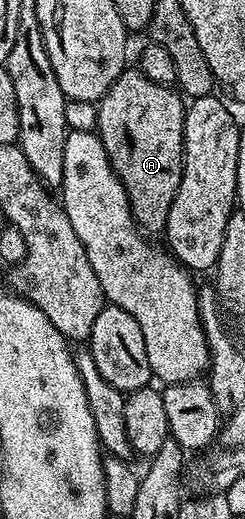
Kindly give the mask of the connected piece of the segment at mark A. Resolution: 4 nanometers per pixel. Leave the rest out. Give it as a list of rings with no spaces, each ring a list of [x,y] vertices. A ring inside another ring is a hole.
[[[126,69],[122,72],[114,81],[114,85],[110,85],[110,89],[98,100],[94,130],[106,149],[106,157],[110,157],[114,173],[126,189],[128,204],[136,218],[136,226],[148,237],[156,237],[152,235],[158,234],[159,231],[161,234],[167,228],[170,205],[174,205],[178,185],[184,176],[185,110],[185,100],[175,86],[155,83],[139,69]]]

